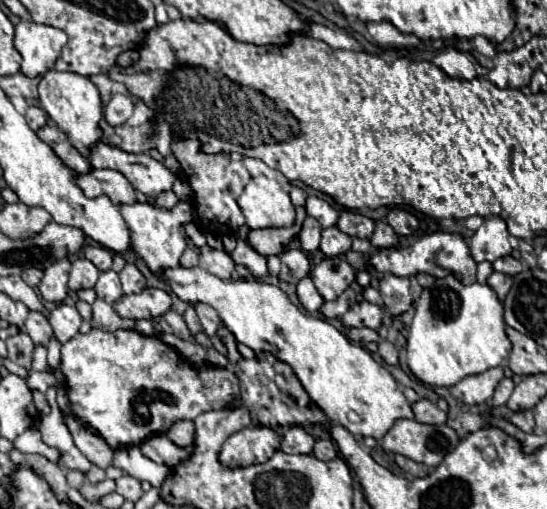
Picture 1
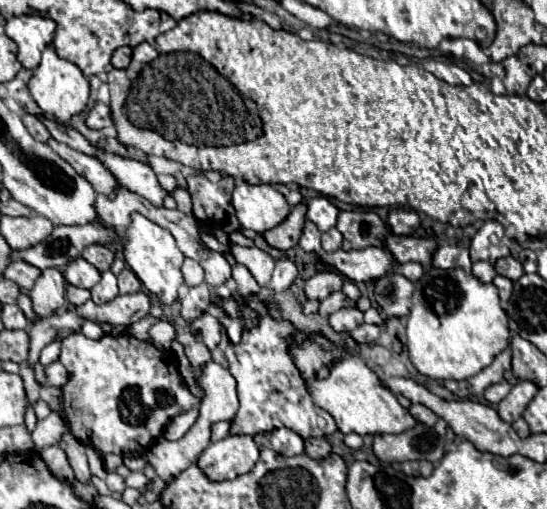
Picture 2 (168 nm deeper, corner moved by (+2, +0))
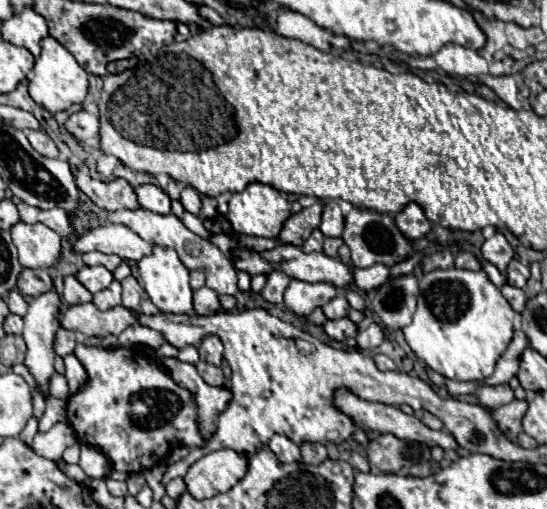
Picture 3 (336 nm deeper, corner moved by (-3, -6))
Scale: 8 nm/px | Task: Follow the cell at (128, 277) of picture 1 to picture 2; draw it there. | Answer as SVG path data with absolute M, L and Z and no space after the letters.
M125 267L117 275L117 281L119 281L119 293L137 293L137 291L141 291L141 281L137 279L137 275L129 267Z

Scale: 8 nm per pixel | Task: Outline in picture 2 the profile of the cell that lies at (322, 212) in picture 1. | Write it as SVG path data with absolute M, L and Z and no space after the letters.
M313 197L307 201L307 219L317 225L319 231L327 231L337 223L339 209L327 197Z

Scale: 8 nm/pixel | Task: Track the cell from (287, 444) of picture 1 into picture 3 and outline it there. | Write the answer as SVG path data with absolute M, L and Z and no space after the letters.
M274 435L274 437L268 441L268 447L272 449L272 453L274 453L282 463L300 461L300 449L298 449L298 445L294 445L286 435Z

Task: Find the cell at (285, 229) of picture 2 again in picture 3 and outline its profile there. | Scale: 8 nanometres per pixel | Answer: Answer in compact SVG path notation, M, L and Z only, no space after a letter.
M316 201L312 207L306 207L300 213L292 215L284 223L278 239L282 243L292 243L296 247L302 247L304 239L308 239L308 235L320 225L320 217L322 217L322 203Z

